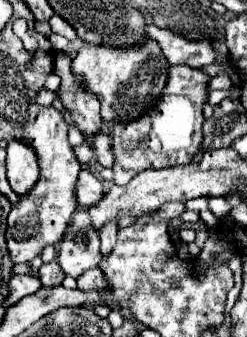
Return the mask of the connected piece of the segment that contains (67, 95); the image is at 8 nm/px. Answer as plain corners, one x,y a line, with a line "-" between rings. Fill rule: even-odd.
56,53
54,73
62,79
60,99
62,99
62,105
66,107
66,111
70,113
74,125
82,131
82,135
86,139
92,139
102,129
100,101
92,93
84,91
82,85
78,85
76,77
72,75
70,65
72,65
72,59
66,53

